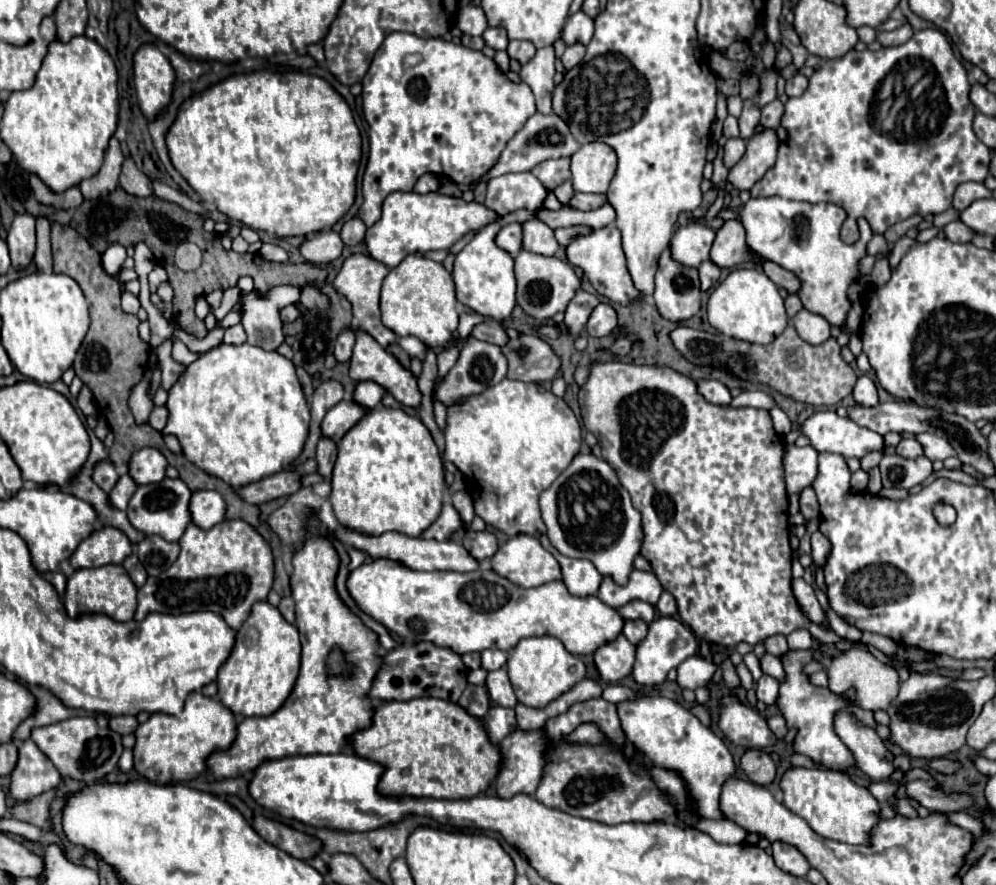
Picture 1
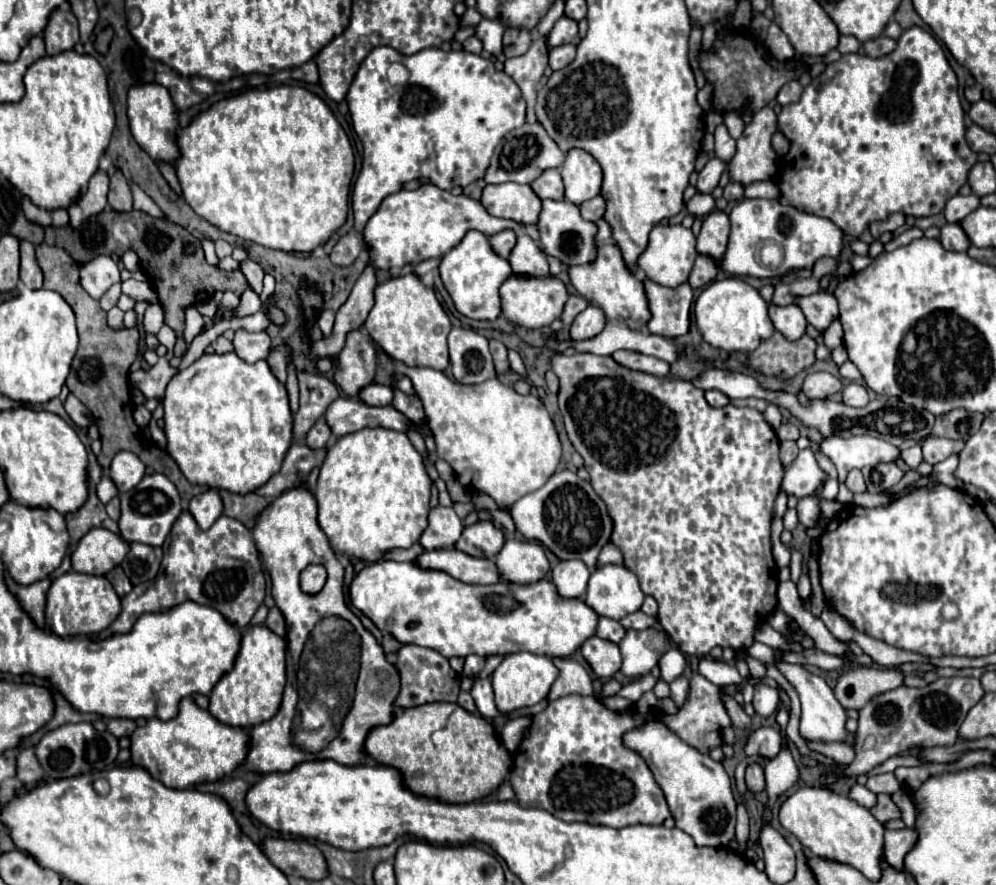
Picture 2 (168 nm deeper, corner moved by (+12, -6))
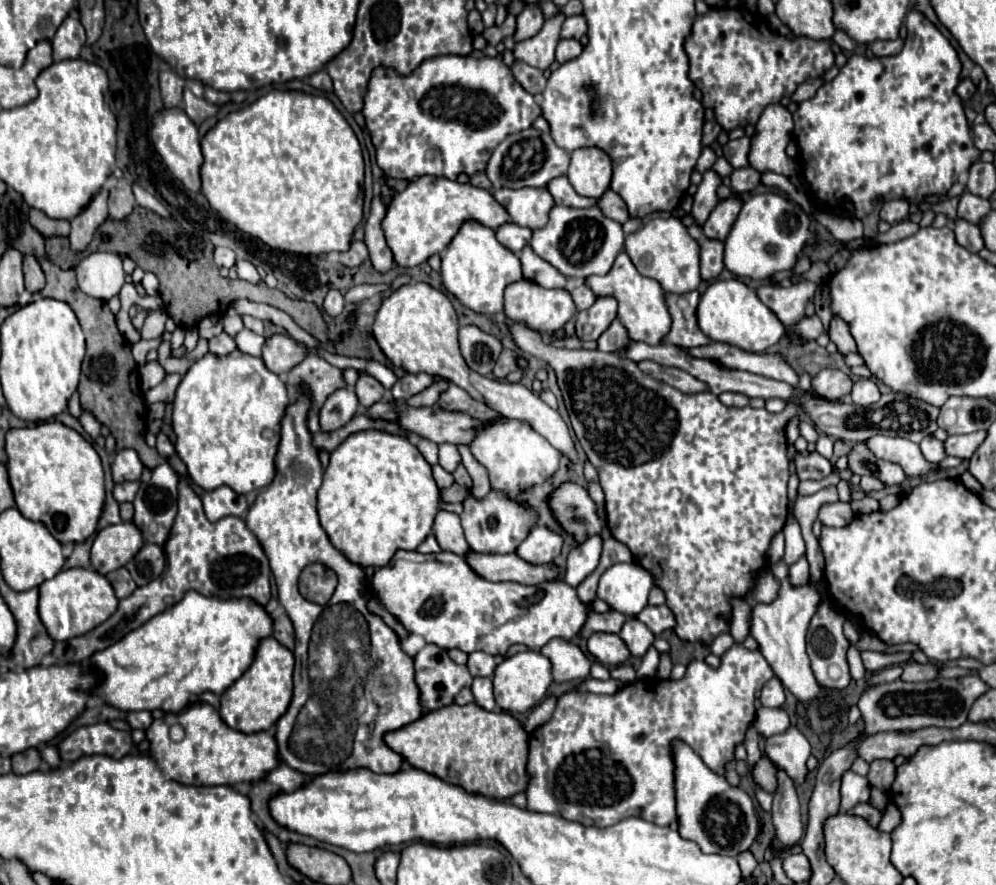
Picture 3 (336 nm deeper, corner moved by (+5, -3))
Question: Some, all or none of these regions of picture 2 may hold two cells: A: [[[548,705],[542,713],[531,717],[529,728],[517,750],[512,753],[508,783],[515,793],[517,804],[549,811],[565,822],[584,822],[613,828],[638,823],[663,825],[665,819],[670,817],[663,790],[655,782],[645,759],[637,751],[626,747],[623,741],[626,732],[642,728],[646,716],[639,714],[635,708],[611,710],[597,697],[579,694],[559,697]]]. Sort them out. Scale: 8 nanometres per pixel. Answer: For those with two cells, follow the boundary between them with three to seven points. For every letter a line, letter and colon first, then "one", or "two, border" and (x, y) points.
A: one

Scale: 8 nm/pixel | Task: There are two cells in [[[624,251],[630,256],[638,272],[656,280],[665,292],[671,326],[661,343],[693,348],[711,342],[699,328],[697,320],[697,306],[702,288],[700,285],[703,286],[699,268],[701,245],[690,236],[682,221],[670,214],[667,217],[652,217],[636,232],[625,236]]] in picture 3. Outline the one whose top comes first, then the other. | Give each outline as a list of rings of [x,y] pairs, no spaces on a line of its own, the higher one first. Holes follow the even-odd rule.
[[[670,214],[652,217],[636,232],[625,236],[624,251],[638,272],[656,280],[665,293],[685,294],[703,286],[699,268],[701,245],[690,236],[682,221]]]
[[[692,290],[685,294],[665,293],[671,326],[661,343],[693,348],[702,347],[711,342],[710,338],[699,328],[697,320],[697,306],[700,297],[700,290]]]

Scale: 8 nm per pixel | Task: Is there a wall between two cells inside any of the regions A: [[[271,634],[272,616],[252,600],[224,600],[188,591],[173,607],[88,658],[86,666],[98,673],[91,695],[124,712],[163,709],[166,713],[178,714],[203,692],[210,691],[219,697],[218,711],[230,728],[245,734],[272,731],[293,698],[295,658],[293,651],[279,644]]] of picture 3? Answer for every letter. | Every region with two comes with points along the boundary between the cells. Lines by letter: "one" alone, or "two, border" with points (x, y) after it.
A: two, border (270, 635), (264, 637), (255, 646), (253, 660), (218, 696)

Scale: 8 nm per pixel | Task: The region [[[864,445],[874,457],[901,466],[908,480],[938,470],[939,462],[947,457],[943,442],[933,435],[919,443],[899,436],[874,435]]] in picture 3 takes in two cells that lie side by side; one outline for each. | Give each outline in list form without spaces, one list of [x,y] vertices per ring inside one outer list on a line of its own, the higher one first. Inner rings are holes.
[[[874,435],[864,441],[864,445],[869,449],[869,452],[873,453],[874,457],[901,466],[908,480],[939,469],[939,465],[931,464],[925,460],[919,443],[906,440],[906,438]]]
[[[933,435],[921,440],[919,442],[919,448],[922,456],[924,456],[927,462],[931,462],[931,464],[939,465],[939,462],[947,457],[943,442],[937,440]]]

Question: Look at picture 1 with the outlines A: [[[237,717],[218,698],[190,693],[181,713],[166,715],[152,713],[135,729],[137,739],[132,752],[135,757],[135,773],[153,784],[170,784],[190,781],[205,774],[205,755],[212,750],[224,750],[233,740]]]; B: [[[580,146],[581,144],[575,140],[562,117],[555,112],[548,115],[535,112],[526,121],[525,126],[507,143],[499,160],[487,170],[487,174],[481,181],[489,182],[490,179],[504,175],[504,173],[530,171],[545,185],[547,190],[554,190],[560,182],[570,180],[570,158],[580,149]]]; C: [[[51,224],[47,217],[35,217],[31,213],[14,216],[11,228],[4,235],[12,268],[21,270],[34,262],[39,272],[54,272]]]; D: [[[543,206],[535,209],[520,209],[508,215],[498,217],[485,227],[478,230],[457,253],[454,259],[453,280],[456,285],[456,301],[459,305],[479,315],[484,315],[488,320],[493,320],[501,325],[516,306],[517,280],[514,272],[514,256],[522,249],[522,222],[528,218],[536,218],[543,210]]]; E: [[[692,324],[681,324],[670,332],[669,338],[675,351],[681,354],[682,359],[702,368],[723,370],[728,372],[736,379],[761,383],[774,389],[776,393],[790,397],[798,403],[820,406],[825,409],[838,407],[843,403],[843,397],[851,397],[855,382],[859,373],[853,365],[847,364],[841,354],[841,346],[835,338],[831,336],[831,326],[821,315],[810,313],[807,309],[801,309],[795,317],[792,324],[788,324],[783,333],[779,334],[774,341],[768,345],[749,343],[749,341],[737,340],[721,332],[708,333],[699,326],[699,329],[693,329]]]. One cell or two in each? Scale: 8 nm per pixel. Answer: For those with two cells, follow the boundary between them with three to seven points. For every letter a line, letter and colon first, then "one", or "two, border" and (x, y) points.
A: one
B: two, border (569, 158), (566, 156), (546, 158), (539, 162), (530, 172)
C: two, border (36, 217), (35, 249), (32, 261)
D: two, border (520, 223), (513, 221), (505, 224), (494, 236), (494, 242), (513, 256)
E: two, border (792, 324), (796, 332), (807, 343), (820, 344), (827, 339), (831, 339)

